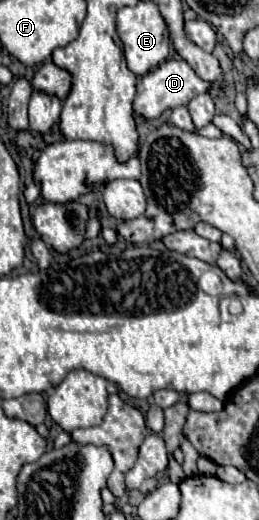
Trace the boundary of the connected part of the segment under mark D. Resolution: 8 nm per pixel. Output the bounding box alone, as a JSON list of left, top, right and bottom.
[133,59,211,119]

